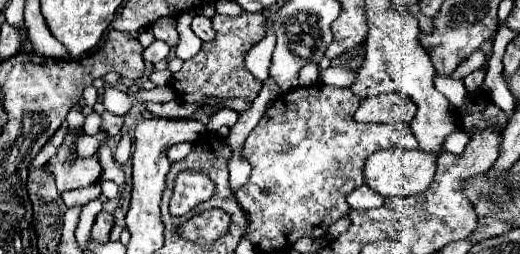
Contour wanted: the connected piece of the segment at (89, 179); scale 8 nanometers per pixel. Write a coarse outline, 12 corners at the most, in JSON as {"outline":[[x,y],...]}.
{"outline":[[83,127],[67,133],[45,165],[59,192],[95,184],[101,176],[97,156],[75,156]]}

